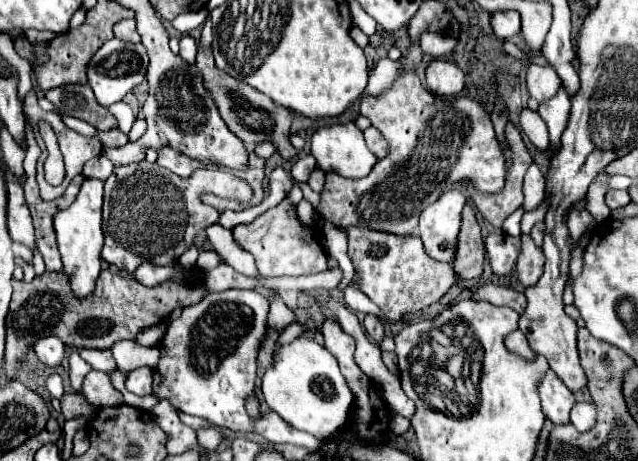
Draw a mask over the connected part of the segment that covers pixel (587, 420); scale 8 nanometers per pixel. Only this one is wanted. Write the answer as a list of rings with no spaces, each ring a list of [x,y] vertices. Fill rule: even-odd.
[[[575,403],[571,413],[571,423],[579,433],[591,431],[595,427],[595,419],[597,419],[597,413],[593,403]]]

